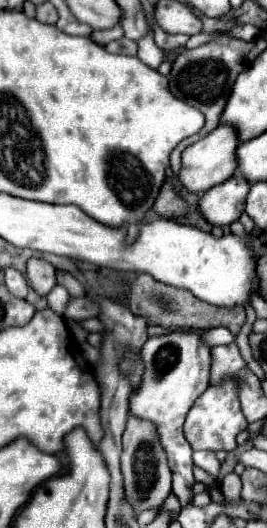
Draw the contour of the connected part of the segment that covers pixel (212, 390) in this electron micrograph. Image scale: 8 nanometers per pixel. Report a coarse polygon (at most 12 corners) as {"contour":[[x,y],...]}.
{"contour":[[238,381],[208,385],[184,423],[194,451],[234,451]]}

